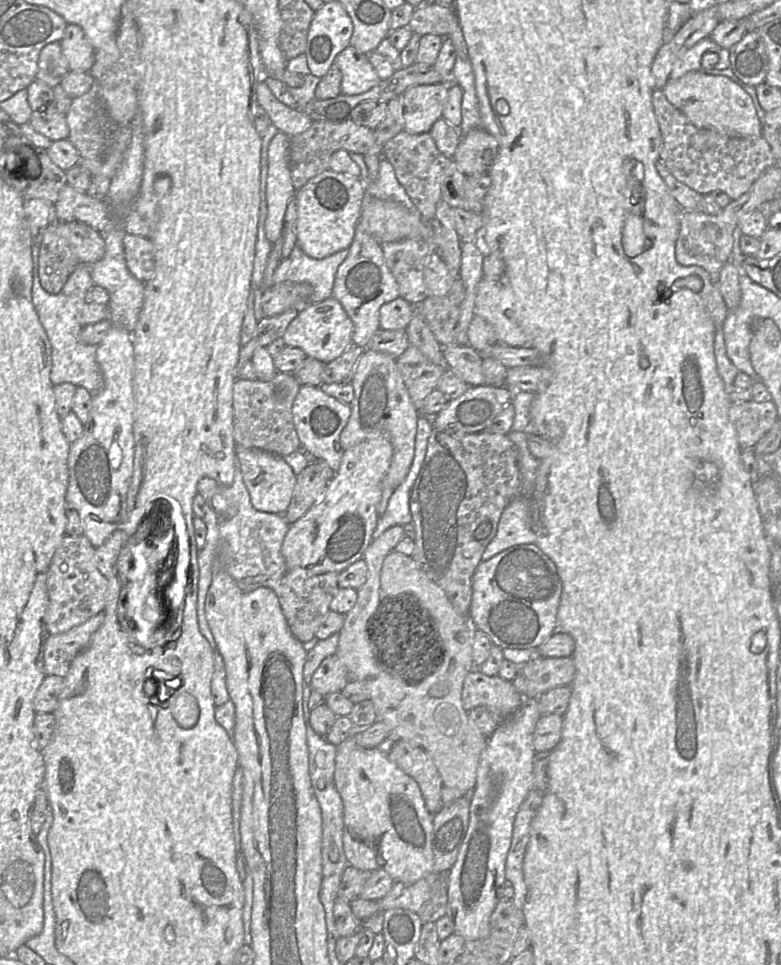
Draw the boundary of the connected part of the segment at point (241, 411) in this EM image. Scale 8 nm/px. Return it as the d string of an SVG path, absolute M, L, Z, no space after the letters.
M277 372L270 381L237 378L233 386L233 423L236 446L286 457L300 449L292 405L300 389L293 373Z

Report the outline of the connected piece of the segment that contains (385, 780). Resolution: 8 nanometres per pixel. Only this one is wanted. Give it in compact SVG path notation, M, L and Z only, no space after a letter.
M354 736L346 739L336 746L334 784L343 803L343 848L349 866L363 871L383 870L387 872L395 882L413 884L418 880L434 872L434 854L432 848L433 822L432 815L428 812L421 791L415 780L402 771L388 757L385 748L364 749L357 745Z

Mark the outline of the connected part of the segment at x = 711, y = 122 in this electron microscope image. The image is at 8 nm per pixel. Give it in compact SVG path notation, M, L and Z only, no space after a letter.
M691 71L661 89L666 99L695 127L729 137L760 137L762 127L751 97L736 83L722 75Z

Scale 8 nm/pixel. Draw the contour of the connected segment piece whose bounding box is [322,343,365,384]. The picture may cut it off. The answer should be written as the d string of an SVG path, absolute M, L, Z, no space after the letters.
M352 343L339 358L326 364L322 374L322 383L349 384L355 375L355 367L365 348Z

